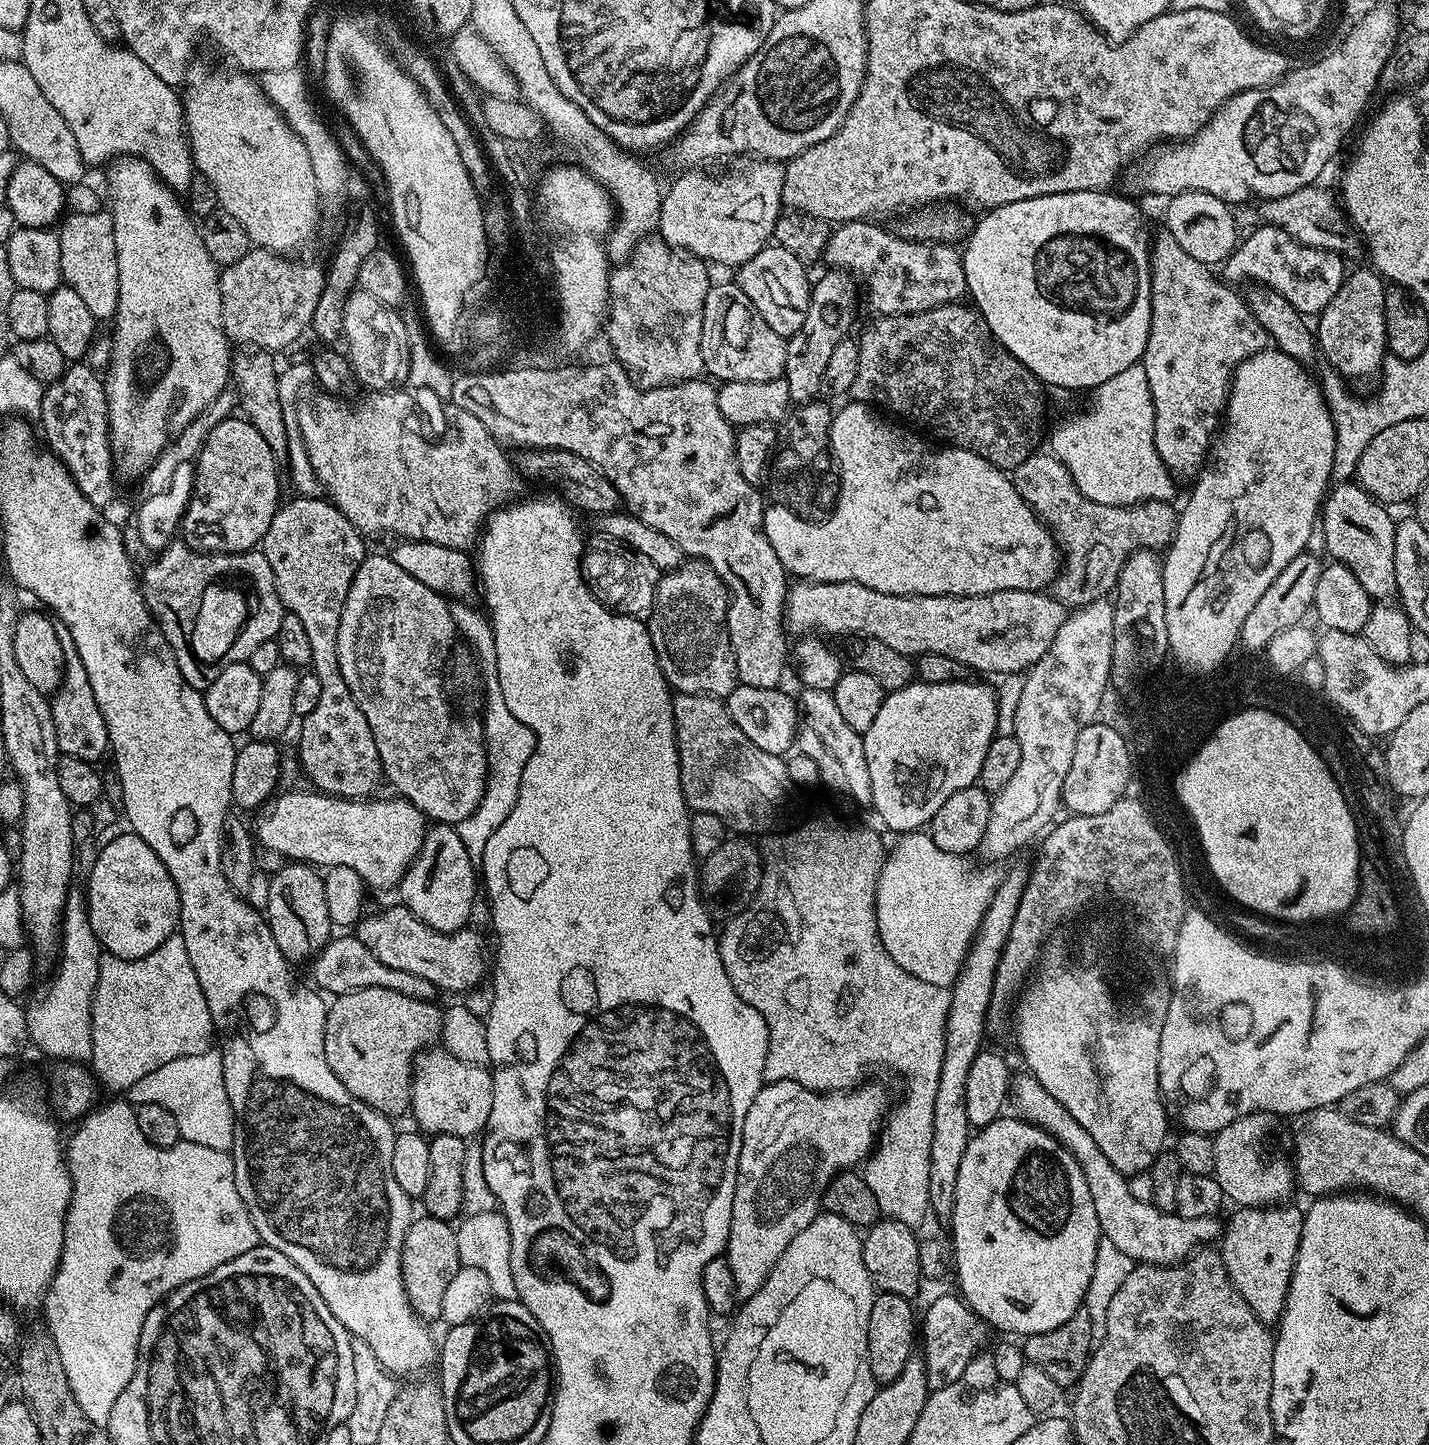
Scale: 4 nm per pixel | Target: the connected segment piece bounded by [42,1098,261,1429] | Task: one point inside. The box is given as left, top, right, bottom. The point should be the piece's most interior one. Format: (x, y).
(143, 1220)

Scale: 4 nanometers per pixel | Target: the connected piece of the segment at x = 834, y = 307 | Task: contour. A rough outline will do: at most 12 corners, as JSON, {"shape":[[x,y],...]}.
{"shape":[[828,270],[806,322],[787,337],[782,379],[797,405],[822,392],[834,346],[849,335],[858,284]]}

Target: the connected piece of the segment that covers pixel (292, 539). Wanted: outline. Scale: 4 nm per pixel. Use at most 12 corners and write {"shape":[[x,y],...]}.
{"shape":[[297,495],[262,541],[302,622],[318,706],[300,721],[311,787],[382,784],[370,722],[338,666],[365,537],[331,499]]}

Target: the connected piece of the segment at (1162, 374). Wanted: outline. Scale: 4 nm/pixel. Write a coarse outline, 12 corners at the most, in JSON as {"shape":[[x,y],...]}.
{"shape":[[1151,237],[1154,446],[1203,468],[1233,372],[1269,347],[1245,297]]}

